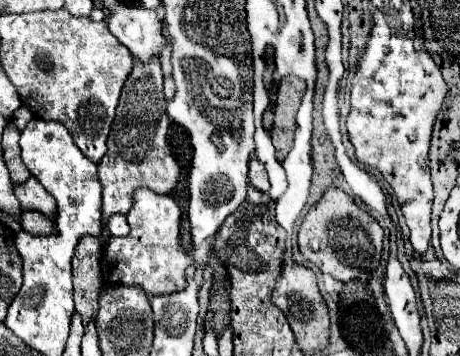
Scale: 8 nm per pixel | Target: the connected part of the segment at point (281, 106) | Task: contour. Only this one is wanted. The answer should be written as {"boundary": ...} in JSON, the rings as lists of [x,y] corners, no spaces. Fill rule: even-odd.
{"boundary":[[[288,75],[278,85],[278,97],[274,103],[274,125],[272,125],[272,141],[276,147],[276,157],[282,161],[286,153],[292,149],[296,111],[306,91],[306,83],[294,75]]]}

